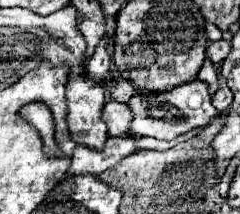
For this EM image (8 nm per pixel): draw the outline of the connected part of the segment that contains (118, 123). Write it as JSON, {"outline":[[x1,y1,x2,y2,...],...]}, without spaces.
{"outline":[[110,100,106,106,104,106,104,112,102,112,102,118,104,122,108,124,108,132,110,136,132,136,130,134,130,122,132,122,132,112,126,104,118,104,114,100]]}

